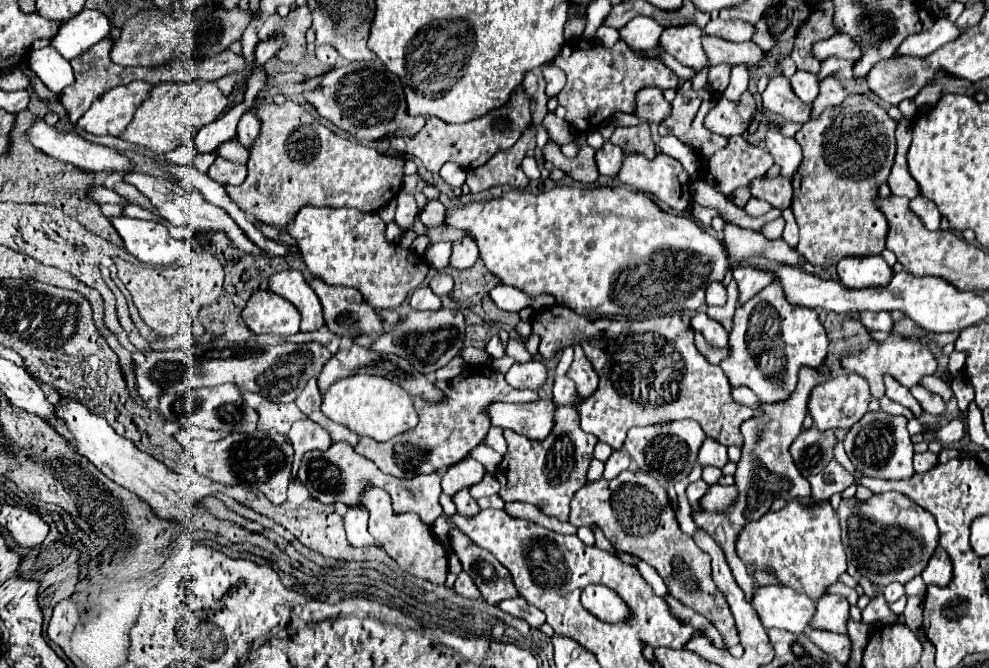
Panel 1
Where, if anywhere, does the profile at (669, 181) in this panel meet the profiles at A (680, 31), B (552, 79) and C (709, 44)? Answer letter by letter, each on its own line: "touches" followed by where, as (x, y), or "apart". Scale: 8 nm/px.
A: apart
B: apart
C: apart

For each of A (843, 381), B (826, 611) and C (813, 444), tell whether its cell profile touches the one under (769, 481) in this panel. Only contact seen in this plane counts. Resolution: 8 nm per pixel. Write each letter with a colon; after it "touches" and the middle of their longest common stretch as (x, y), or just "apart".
A: touches (810, 393)
B: apart
C: touches (792, 457)

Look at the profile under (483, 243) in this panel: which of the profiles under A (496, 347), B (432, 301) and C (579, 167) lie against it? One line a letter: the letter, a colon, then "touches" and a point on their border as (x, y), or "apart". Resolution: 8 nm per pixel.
A: apart
B: apart
C: touches (583, 184)

